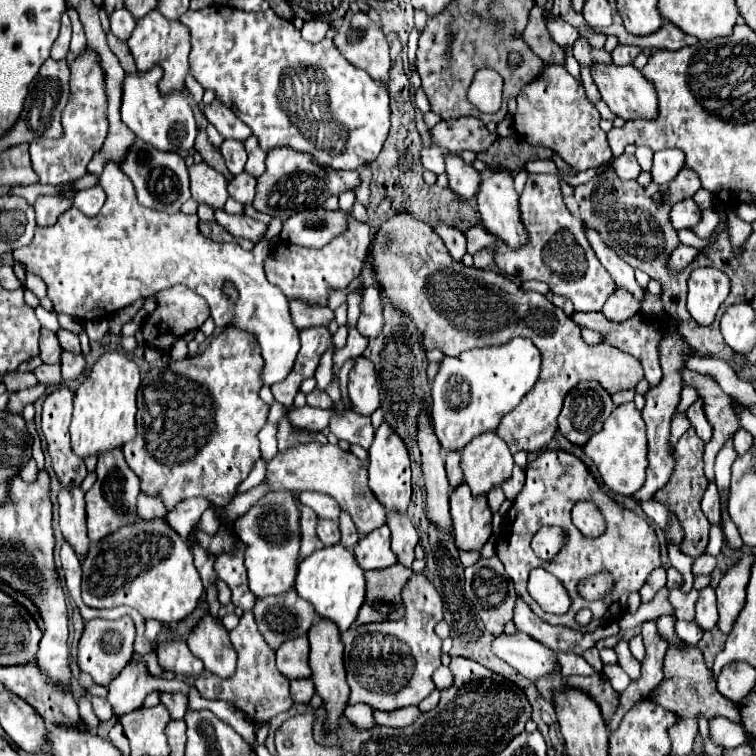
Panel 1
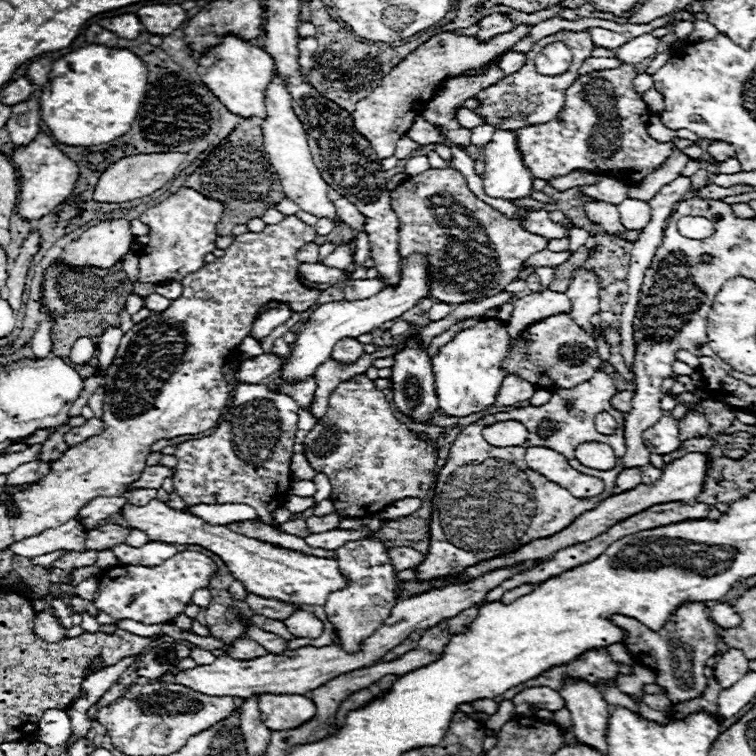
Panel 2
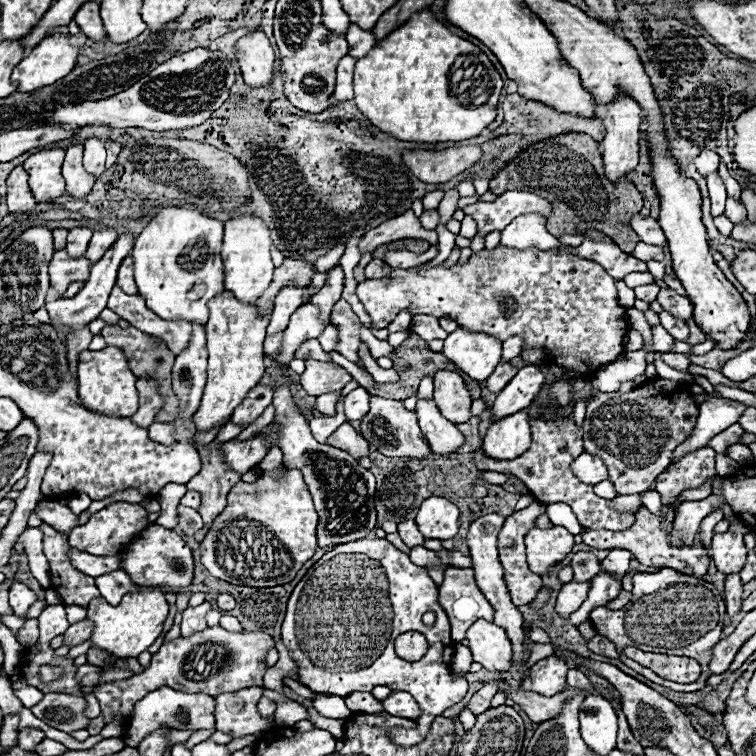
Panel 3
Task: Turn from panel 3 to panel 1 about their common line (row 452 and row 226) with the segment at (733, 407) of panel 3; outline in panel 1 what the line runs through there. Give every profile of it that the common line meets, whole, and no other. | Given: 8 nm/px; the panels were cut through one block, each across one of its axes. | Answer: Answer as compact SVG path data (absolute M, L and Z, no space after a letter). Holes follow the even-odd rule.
M686 198L686 200L680 200L676 202L676 206L672 206L672 214L670 214L670 222L676 230L682 230L682 228L690 228L694 226L696 222L700 220L700 208L696 206L696 202L692 198Z

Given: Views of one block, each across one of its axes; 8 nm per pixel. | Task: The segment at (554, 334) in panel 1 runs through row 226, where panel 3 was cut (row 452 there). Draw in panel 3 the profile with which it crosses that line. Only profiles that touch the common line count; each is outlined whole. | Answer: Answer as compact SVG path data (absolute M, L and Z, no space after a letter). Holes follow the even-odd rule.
M372 396L370 400L370 412L360 420L360 432L372 444L378 452L384 456L408 456L408 458L428 458L430 446L418 426L418 418L412 410L406 410L400 400L388 400Z

